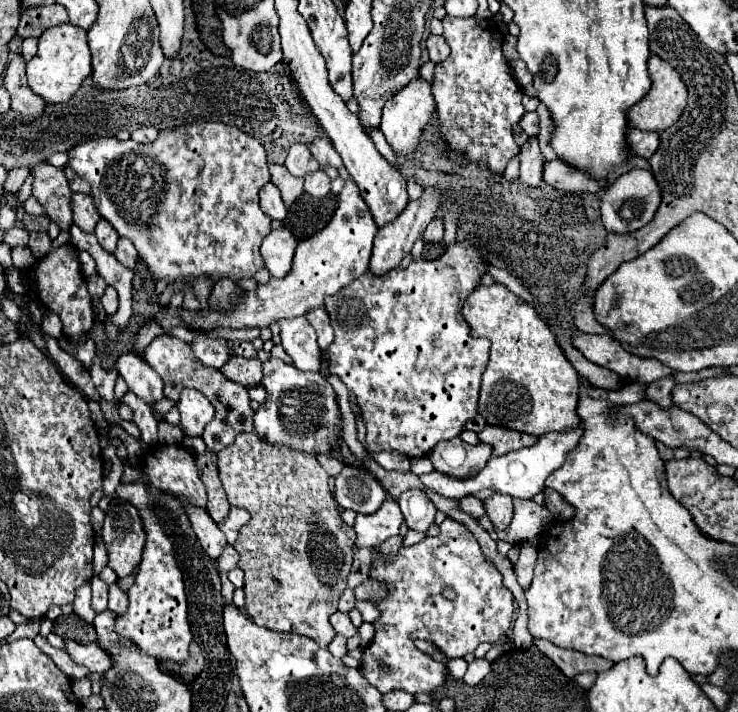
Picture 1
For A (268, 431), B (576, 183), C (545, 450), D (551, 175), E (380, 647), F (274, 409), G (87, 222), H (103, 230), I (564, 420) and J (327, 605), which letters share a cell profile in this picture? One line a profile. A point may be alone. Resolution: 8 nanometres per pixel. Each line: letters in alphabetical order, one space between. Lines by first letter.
A F
B D
C
E
G
H
I
J

